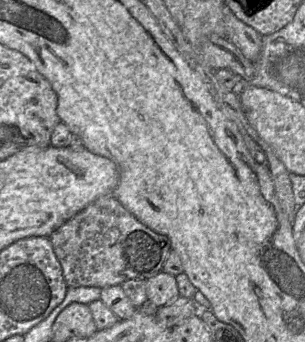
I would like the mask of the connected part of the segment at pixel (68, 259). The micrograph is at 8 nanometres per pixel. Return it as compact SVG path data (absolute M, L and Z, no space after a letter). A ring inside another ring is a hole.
M104 195L58 227L48 238L62 266L68 287L100 287L121 285L130 279L148 279L162 271L171 251L170 240L145 226L113 195Z

